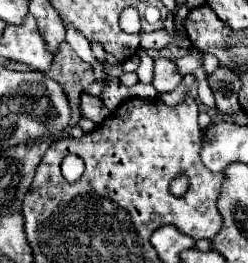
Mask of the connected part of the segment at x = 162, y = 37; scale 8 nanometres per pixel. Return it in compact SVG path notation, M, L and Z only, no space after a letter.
M159 29L159 31L153 31L153 33L141 33L141 47L143 47L143 51L159 51L159 49L163 49L167 45L189 49L191 42L188 38L177 39L169 37L169 33L165 29Z

